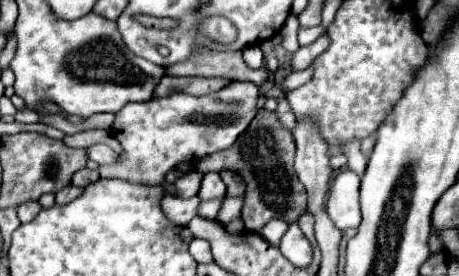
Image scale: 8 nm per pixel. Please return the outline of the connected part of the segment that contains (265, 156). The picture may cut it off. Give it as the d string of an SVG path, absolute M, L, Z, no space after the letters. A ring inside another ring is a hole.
M261 109L247 127L247 131L229 149L199 159L197 169L203 173L223 169L237 171L247 183L247 197L241 211L245 229L259 231L275 217L285 219L287 223L295 223L305 213L307 193L295 175L293 157L295 157L293 135L289 131L283 131L283 127L279 127L279 121L275 119L273 111Z

